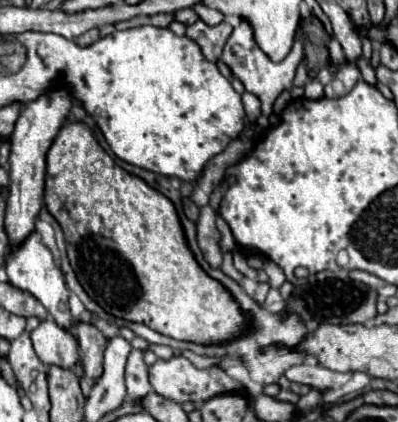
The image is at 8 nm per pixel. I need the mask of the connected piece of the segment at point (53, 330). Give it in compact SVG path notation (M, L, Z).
M47 317L31 333L31 341L33 341L37 357L45 365L73 369L81 361L77 337L71 331L67 331L65 327L59 327L51 317Z

